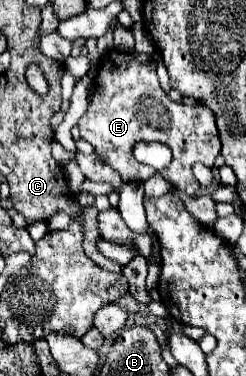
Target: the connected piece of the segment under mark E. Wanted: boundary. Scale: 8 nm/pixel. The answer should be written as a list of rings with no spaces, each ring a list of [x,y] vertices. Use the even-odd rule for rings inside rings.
[[[117,49],[101,57],[89,109],[79,119],[77,127],[81,137],[89,141],[101,157],[105,157],[107,165],[111,165],[123,181],[144,182],[156,173],[154,168],[139,163],[133,157],[135,143],[165,143],[173,151],[173,161],[161,171],[161,175],[187,195],[195,195],[201,187],[191,171],[193,163],[201,161],[213,169],[221,151],[215,117],[205,105],[185,107],[183,103],[173,103],[161,89],[157,67],[153,63],[139,63],[131,53],[121,53]]]

